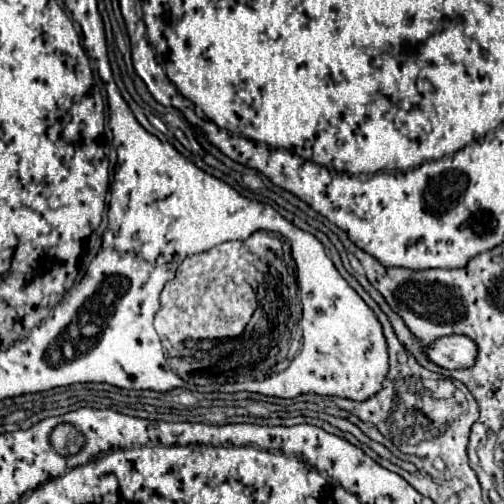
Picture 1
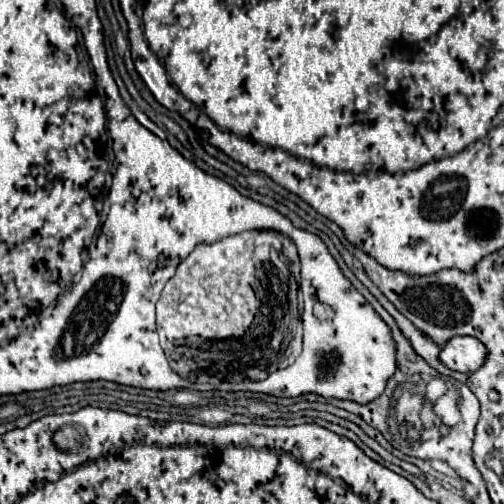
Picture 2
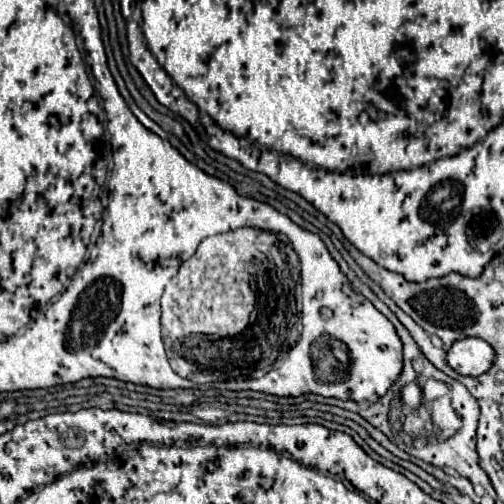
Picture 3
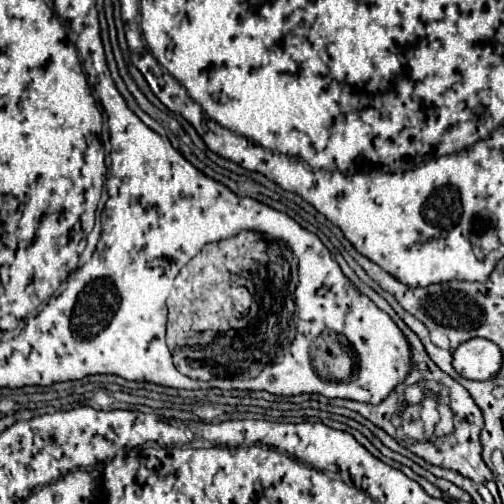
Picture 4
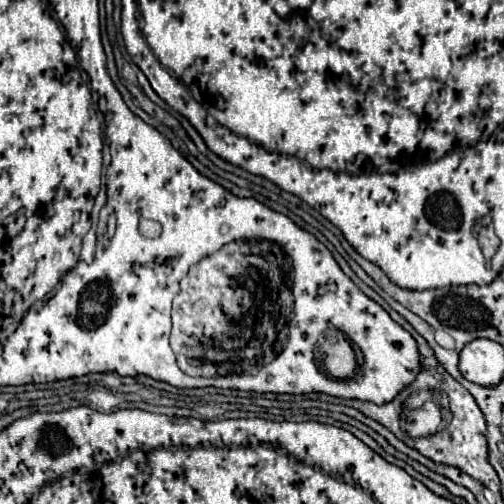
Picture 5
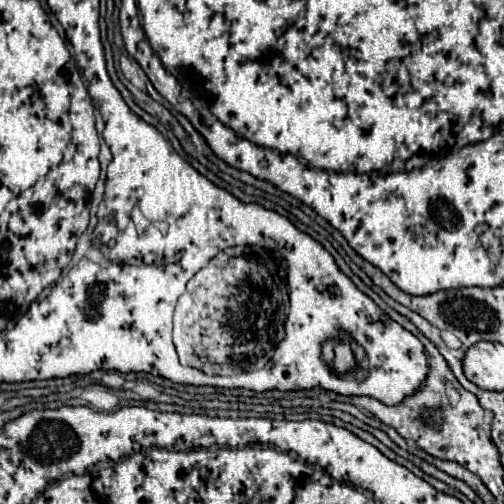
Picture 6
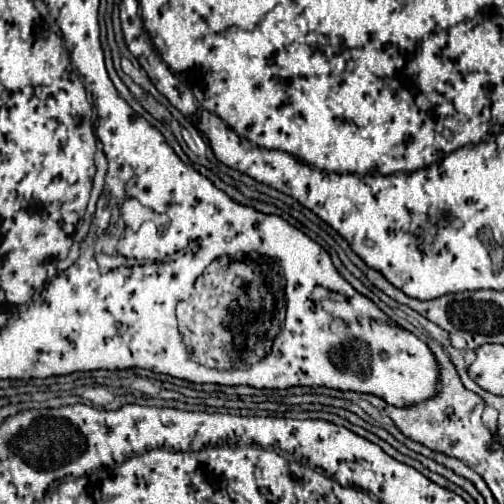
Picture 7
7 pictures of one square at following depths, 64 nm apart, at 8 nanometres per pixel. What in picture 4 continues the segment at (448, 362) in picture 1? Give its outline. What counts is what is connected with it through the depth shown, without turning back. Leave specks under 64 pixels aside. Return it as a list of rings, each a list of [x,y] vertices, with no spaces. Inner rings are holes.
[[[470,338],[454,350],[452,366],[468,380],[486,380],[500,368],[500,348],[486,338]]]

